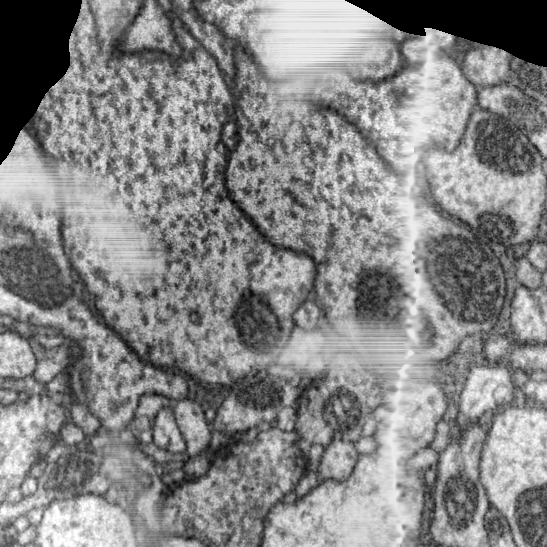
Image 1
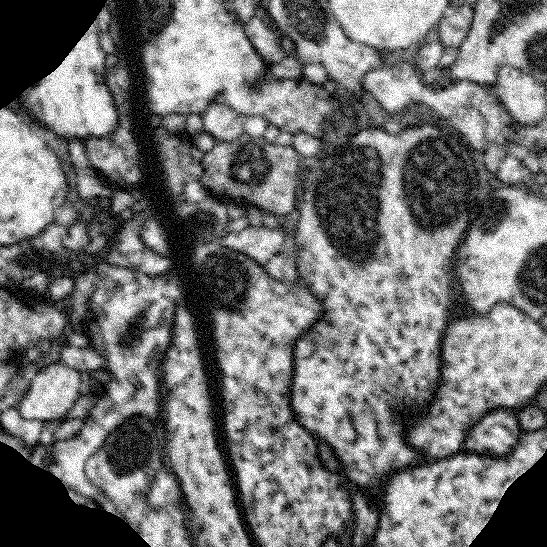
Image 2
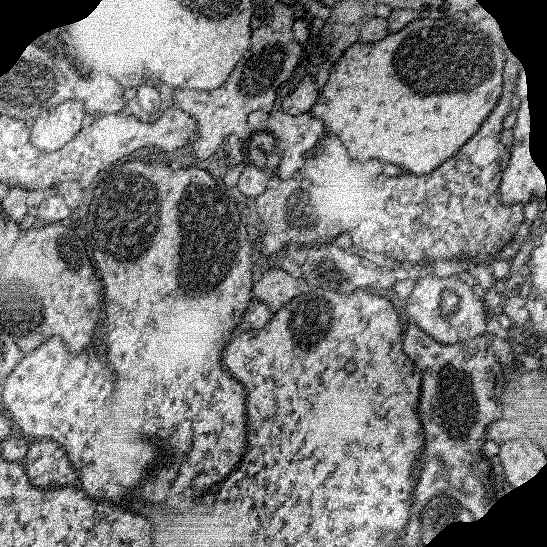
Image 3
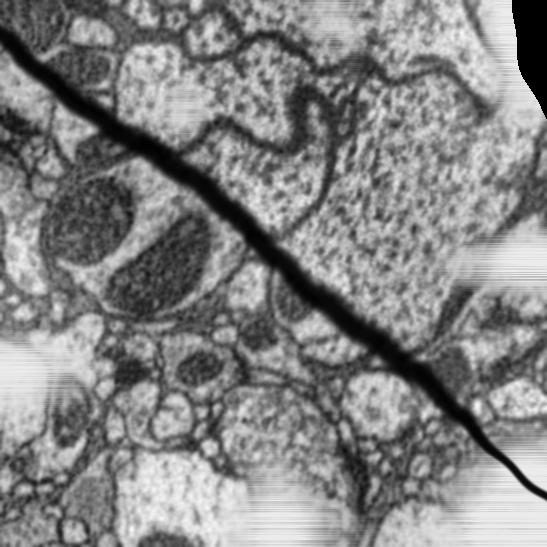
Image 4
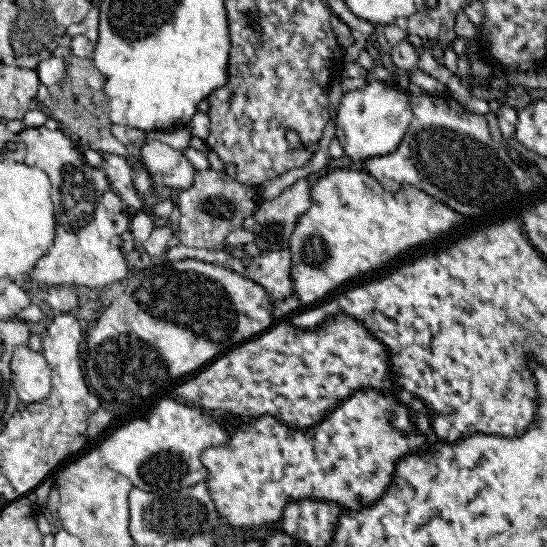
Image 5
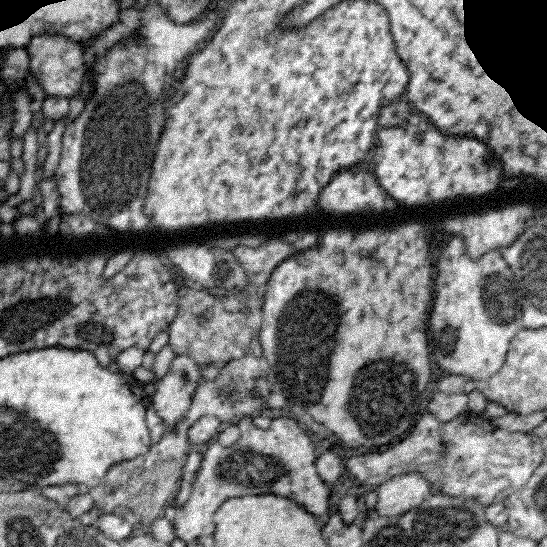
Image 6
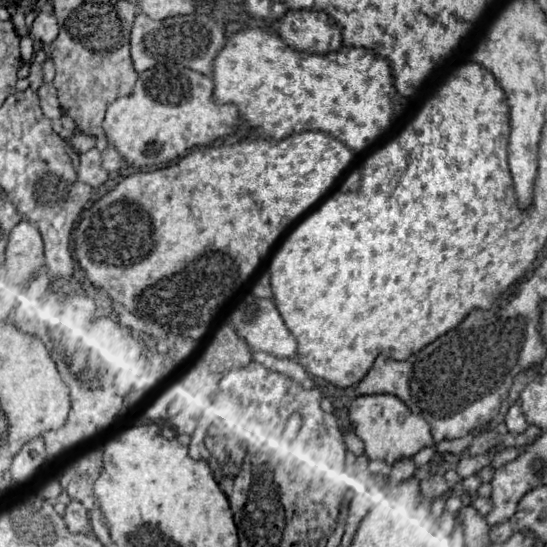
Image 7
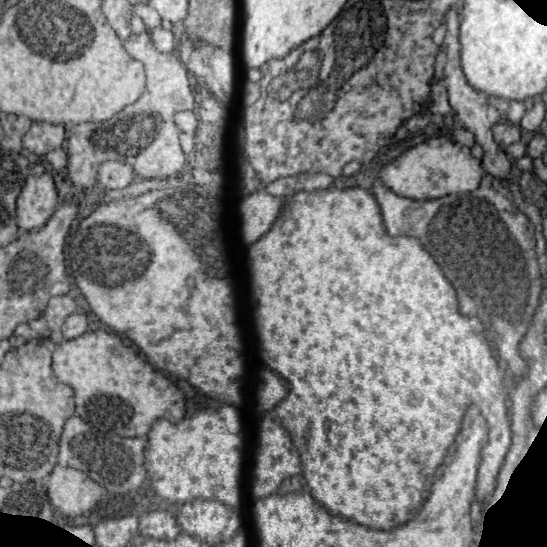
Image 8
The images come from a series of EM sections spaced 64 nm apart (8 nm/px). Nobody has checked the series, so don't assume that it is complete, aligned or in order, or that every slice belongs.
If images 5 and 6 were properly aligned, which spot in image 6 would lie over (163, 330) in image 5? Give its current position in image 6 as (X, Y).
(339, 364)

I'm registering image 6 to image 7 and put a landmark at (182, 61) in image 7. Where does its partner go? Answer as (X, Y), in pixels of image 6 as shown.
(517, 272)

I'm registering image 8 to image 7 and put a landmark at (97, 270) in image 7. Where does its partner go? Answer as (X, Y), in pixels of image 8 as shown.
(112, 217)

